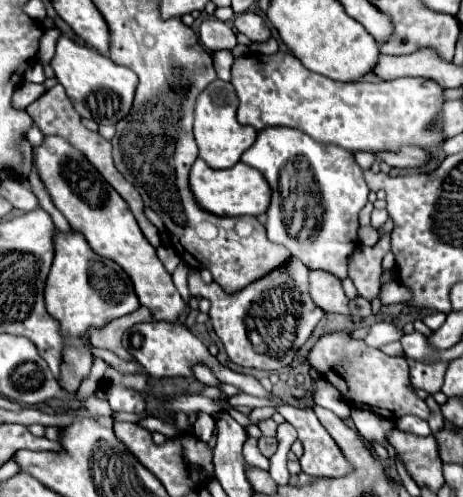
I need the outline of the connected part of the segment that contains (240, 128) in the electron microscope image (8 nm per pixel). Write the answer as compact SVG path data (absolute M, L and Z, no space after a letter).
M215 79L197 99L195 105L195 125L193 125L193 133L195 133L195 141L199 145L199 157L213 169L227 169L233 167L243 151L247 151L257 137L257 131L253 127L245 127L235 119L235 111L237 111L237 95L231 83L225 83L221 79Z

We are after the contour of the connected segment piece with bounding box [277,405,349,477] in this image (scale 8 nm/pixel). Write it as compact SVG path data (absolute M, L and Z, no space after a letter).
M283 405L277 409L299 433L299 441L303 443L303 457L299 459L301 471L313 477L341 477L349 473L349 461L341 457L341 449L323 425L317 421L313 409L295 409Z

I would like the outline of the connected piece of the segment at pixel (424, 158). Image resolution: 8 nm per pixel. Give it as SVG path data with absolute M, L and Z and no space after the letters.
M403 145L397 151L375 151L375 155L381 161L385 161L389 167L397 167L397 169L415 169L429 163L431 159L421 147L413 147L413 145Z

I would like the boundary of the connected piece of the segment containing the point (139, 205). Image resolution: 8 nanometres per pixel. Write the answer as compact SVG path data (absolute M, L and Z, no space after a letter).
M61 85L51 87L47 93L43 93L37 101L31 103L31 119L39 125L39 129L43 131L43 135L59 135L59 137L65 137L73 147L77 147L81 153L85 153L85 157L95 165L95 169L105 177L105 181L127 201L127 205L129 205L129 209L131 209L131 213L135 215L135 219L137 219L137 223L139 223L141 233L145 235L145 239L147 239L153 247L161 245L157 227L153 227L153 225L149 223L149 219L145 217L145 213L143 213L143 199L141 199L141 195L139 195L137 189L117 171L117 167L115 167L115 163L113 163L111 143L109 143L107 139L103 139L99 133L89 131L89 129L81 123L81 115L77 115L77 111L73 109L73 105L71 105L71 101L67 99L65 89L63 89Z

